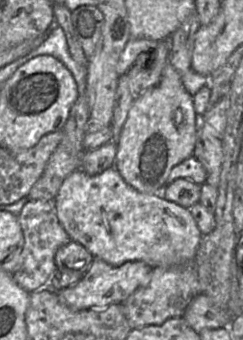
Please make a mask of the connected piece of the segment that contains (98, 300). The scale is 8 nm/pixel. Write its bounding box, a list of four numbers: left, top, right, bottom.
[57,258,153,310]

